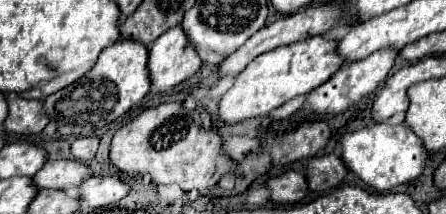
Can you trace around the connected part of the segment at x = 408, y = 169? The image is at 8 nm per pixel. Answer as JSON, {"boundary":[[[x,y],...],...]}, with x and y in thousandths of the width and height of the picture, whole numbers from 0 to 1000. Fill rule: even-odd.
{"boundary":[[[843,575],[839,593],[776,621],[762,650],[758,715],[767,724],[767,752],[789,808],[798,808],[821,864],[839,874],[852,902],[937,836],[951,808],[964,734],[946,650],[924,603],[915,603],[910,584],[874,575]]]}

